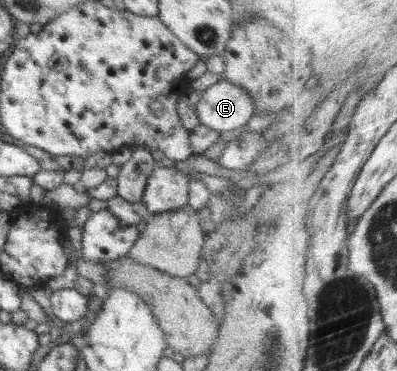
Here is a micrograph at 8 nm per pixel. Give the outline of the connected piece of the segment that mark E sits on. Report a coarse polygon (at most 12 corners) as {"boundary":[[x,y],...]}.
{"boundary":[[230,81],[201,95],[201,125],[219,135],[246,126],[252,98]]}

